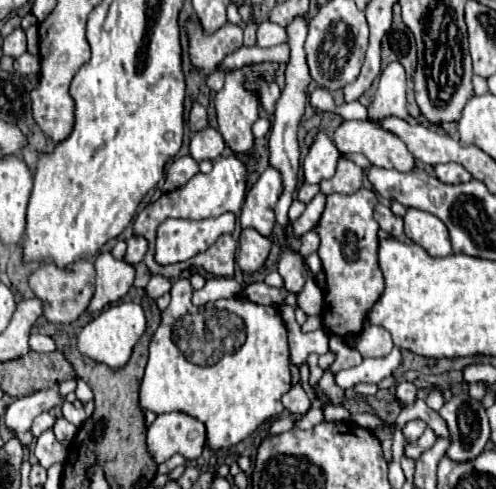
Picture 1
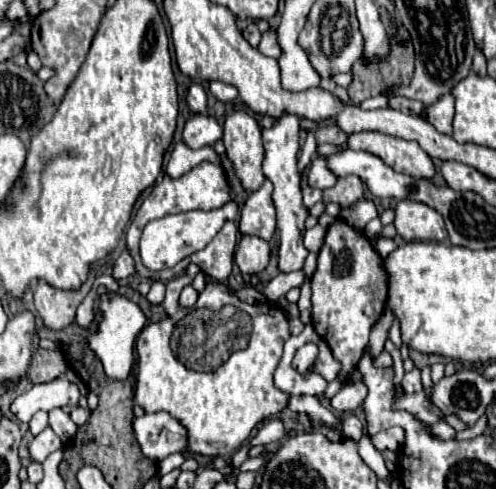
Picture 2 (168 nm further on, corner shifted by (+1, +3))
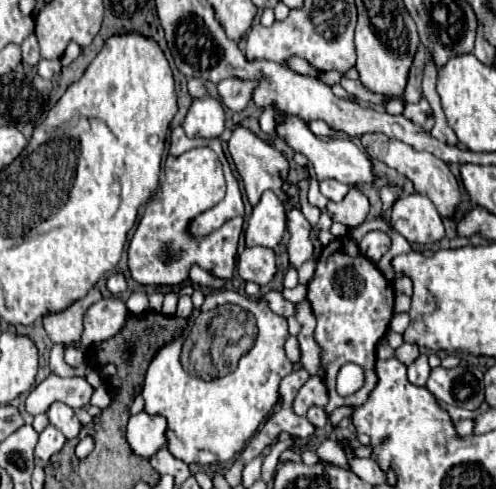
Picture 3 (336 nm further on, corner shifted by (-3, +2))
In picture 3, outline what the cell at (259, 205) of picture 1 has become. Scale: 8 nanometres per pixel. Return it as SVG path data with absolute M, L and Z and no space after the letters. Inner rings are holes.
M265 191L259 205L253 207L253 215L245 229L247 247L269 247L275 249L287 229L285 205L273 191Z

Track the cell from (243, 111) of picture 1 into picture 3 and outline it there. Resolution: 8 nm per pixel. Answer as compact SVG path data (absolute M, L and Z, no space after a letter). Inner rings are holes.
M239 125L239 127L235 127L235 131L229 139L229 153L235 161L239 177L243 179L243 187L245 187L245 193L247 193L247 199L251 205L259 203L265 189L271 189L283 203L289 201L289 195L283 191L283 183L287 181L287 175L289 175L289 163L277 149L273 149L269 143L261 141L247 127Z

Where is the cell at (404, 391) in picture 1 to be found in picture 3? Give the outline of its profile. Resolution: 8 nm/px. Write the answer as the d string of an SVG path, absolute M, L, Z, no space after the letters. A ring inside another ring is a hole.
M421 353L421 355L409 365L409 381L411 381L413 385L423 387L423 385L427 383L429 371L431 371L431 367L429 367L429 363L427 363L427 355Z

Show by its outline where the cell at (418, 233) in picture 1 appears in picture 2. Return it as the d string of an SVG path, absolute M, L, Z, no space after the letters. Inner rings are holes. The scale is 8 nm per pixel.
M401 200L395 208L395 228L399 236L407 242L411 240L437 240L447 238L445 222L441 214L421 202Z

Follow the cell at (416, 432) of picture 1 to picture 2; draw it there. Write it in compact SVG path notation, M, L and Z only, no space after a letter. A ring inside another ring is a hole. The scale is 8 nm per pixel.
M391 427L377 433L371 439L375 448L380 452L387 449L399 452L399 447L402 447L404 443L405 432L401 427Z

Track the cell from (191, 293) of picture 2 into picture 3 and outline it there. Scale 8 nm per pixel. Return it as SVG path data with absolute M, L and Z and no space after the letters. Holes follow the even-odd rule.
M181 295L179 297L179 303L177 303L177 311L175 311L175 317L189 317L193 311L193 303L191 303L191 297L189 295Z

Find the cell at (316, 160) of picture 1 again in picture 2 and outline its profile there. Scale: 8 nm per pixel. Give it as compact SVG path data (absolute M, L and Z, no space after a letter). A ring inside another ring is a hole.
M317 154L317 156L311 160L309 174L307 174L307 182L309 182L313 188L319 188L319 190L331 188L331 186L337 182L337 176L329 170L327 158L325 158L323 154Z

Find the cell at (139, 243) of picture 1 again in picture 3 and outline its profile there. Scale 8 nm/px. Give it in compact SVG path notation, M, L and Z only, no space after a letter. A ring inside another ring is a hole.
M111 275L109 279L107 279L107 289L113 293L113 295L119 295L119 293L123 293L123 291L127 291L127 281L125 281L125 277L123 275Z

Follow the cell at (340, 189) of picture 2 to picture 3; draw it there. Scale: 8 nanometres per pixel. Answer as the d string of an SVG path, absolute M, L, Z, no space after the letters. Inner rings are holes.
M351 187L349 195L343 201L339 201L339 203L329 201L327 211L329 211L333 221L343 223L345 227L357 227L357 225L361 225L367 219L369 201L367 201L367 197L361 191Z

